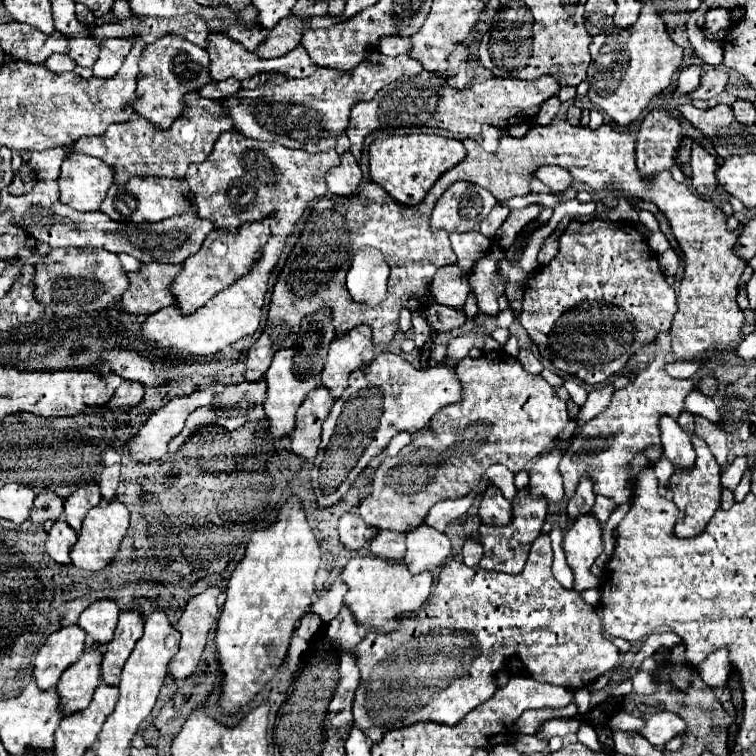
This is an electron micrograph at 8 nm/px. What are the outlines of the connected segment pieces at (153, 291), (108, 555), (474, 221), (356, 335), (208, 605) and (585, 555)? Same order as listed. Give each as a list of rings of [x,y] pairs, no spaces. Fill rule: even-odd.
[[[143,263],[137,273],[129,273],[129,289],[121,297],[121,307],[135,315],[149,315],[173,305],[169,289],[179,271],[181,265]]]
[[[119,501],[99,503],[97,507],[93,507],[83,521],[83,529],[79,533],[75,547],[71,549],[73,565],[79,569],[85,569],[85,571],[93,571],[93,573],[103,571],[107,565],[111,565],[117,557],[123,537],[127,535],[127,519],[129,519],[129,511]]]
[[[467,181],[453,183],[441,195],[431,213],[431,231],[473,231],[495,205],[497,199],[487,189]]]
[[[355,327],[343,339],[335,339],[329,347],[325,367],[321,371],[321,385],[339,399],[347,387],[347,377],[353,371],[367,367],[375,359],[375,345],[369,327]]]
[[[209,587],[205,593],[193,597],[187,603],[181,619],[175,623],[175,629],[181,633],[181,647],[169,663],[169,677],[173,681],[187,679],[195,673],[207,633],[219,617],[219,595],[219,587]]]
[[[591,513],[581,515],[577,521],[569,523],[569,529],[563,539],[563,551],[575,575],[575,590],[585,591],[599,587],[599,579],[591,575],[589,567],[603,553],[603,539],[601,525],[597,523],[597,519],[593,519]]]

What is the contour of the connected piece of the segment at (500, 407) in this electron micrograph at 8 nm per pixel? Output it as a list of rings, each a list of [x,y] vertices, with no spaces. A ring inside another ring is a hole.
[[[501,349],[485,353],[479,359],[461,359],[457,375],[461,381],[463,395],[459,403],[443,407],[431,419],[431,425],[427,429],[427,447],[419,447],[417,453],[413,453],[411,447],[405,447],[399,457],[387,457],[377,469],[375,479],[371,483],[371,491],[359,505],[359,515],[365,519],[367,525],[401,533],[417,529],[425,521],[427,511],[437,501],[459,499],[467,495],[481,481],[481,475],[489,465],[501,463],[513,473],[525,469],[525,463],[545,453],[555,441],[557,433],[569,423],[565,401],[555,395],[555,389],[543,377],[527,373],[515,357],[507,355]]]

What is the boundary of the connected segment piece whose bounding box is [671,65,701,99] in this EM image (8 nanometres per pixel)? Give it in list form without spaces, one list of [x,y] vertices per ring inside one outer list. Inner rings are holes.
[[[697,65],[685,67],[685,69],[679,73],[677,89],[675,89],[675,93],[671,95],[671,99],[681,99],[681,97],[685,97],[689,91],[695,91],[695,89],[699,87],[699,77],[701,77],[701,67],[697,67]]]

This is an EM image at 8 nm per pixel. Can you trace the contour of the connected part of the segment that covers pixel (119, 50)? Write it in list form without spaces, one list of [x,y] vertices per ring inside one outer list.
[[[109,39],[109,41],[105,41],[103,47],[101,47],[101,53],[99,53],[99,59],[93,67],[95,77],[103,77],[103,79],[113,77],[121,69],[121,65],[123,65],[125,57],[129,55],[131,47],[133,47],[133,41],[129,43],[129,39]]]

